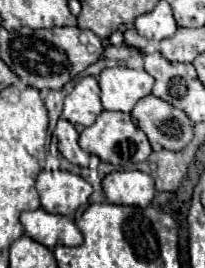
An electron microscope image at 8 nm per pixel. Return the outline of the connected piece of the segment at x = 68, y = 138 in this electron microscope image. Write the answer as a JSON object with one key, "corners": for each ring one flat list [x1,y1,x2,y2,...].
{"corners":[[66,118,58,120,54,134,58,138,58,150,68,162,78,166,88,166,90,154,78,146,78,130]]}

